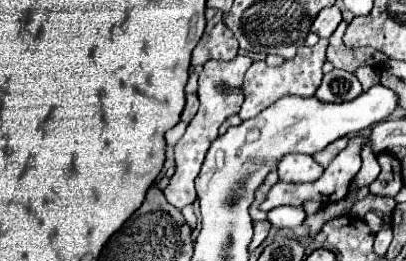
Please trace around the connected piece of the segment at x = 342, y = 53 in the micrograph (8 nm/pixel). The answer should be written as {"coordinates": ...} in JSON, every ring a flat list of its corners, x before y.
{"coordinates":[[342,20,342,24,332,34,330,44,326,48,328,62,332,62,334,68,346,70,350,74,354,74,356,68,360,68,360,66,378,66,378,60,372,58,372,50,370,52,354,52,354,50,350,50,350,48,344,46,342,36,344,36,346,28,348,28,348,22]]}

